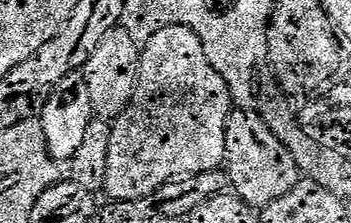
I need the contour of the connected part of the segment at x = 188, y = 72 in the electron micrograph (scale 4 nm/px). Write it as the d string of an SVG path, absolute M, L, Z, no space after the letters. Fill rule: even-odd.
M172 25L155 35L151 35L149 41L144 42L141 51L141 62L139 63L139 79L135 87L135 95L117 120L112 122L110 149L107 151L107 171L105 175L105 186L103 193L109 197L110 202L115 201L134 201L143 199L155 191L159 191L165 185L170 185L172 181L180 181L187 177L194 177L200 173L215 173L225 165L225 132L227 131L227 119L231 110L234 108L233 97L229 94L230 82L226 78L220 77L211 67L211 63L205 54L203 43L197 35L185 25Z

